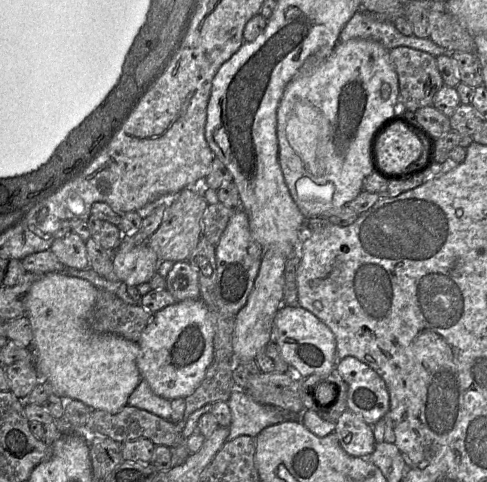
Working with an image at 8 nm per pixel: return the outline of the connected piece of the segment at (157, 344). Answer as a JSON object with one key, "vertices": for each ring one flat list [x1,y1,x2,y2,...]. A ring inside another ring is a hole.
{"vertices":[[201,299,177,301,164,307,153,314,149,323,141,332,138,346,137,367,141,377,147,381,151,390,168,400,185,399,200,385,207,368,214,360,214,329,208,307]]}

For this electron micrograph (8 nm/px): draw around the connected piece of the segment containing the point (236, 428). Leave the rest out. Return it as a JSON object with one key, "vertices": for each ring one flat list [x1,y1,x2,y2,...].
{"vertices":[[237,386,227,400,232,421,229,426,227,441,240,435,256,437,268,426,280,423,290,417,299,417,301,413,290,413,272,405,255,402,243,389]]}

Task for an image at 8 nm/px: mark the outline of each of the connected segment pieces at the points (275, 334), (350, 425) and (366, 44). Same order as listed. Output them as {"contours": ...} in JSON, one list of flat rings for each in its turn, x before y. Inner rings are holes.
{"contours":[[[282,305,277,310,272,326,272,341,278,346,282,359,297,377,305,378,312,374,329,375,335,368,335,336,323,322,299,305]],[[349,409,335,421,334,433,341,448,351,456,368,459,375,449,372,426]],[[351,39,345,42,339,42,335,46,332,54,314,70,301,72,294,77,285,87,280,104,277,109,277,141,278,141,278,158,283,172,285,183,288,186,291,197,298,206,306,220,314,217,328,217,338,214,342,207,347,206,354,200,361,191,367,176,373,172,371,161,371,145,373,138,378,129,389,119,396,116,395,106,399,102,399,82,398,76,393,67,389,50,373,40]]]}

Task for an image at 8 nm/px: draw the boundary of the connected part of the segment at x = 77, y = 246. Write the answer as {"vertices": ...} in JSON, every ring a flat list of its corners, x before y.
{"vertices":[[74,232,55,239,52,251,65,269,85,270,90,267,85,242]]}

